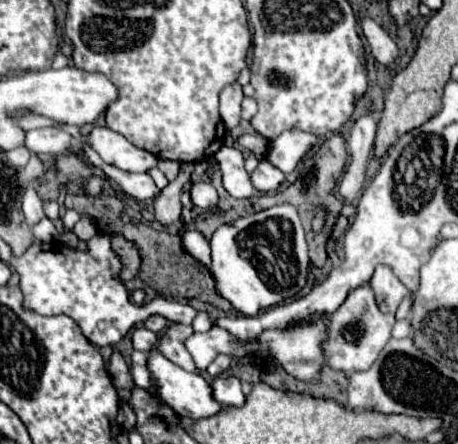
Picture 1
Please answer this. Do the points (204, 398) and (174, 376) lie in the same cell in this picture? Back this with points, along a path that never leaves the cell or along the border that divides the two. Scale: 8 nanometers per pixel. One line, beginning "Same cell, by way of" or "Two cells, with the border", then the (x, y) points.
Same cell, by way of (200, 395)

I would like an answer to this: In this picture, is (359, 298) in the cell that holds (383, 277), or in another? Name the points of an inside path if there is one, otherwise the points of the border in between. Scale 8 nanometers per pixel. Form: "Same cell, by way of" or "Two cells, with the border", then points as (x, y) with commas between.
Two cells, with the border (369, 284), (371, 285), (371, 288), (374, 290), (374, 295), (377, 299), (377, 306), (379, 307), (379, 310), (382, 313), (395, 314)

